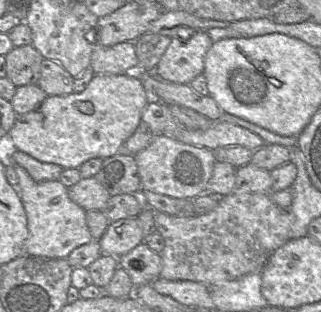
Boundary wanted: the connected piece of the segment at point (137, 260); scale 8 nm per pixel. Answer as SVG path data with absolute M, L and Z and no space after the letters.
M143 242L118 258L118 263L130 277L134 288L151 284L159 277L162 262L159 254Z

